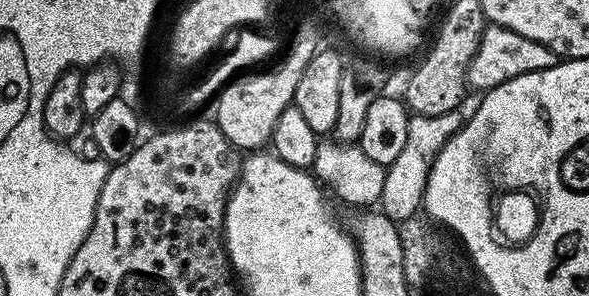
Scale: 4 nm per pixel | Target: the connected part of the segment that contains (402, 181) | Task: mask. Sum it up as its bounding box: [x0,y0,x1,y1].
[379,111,464,223]

